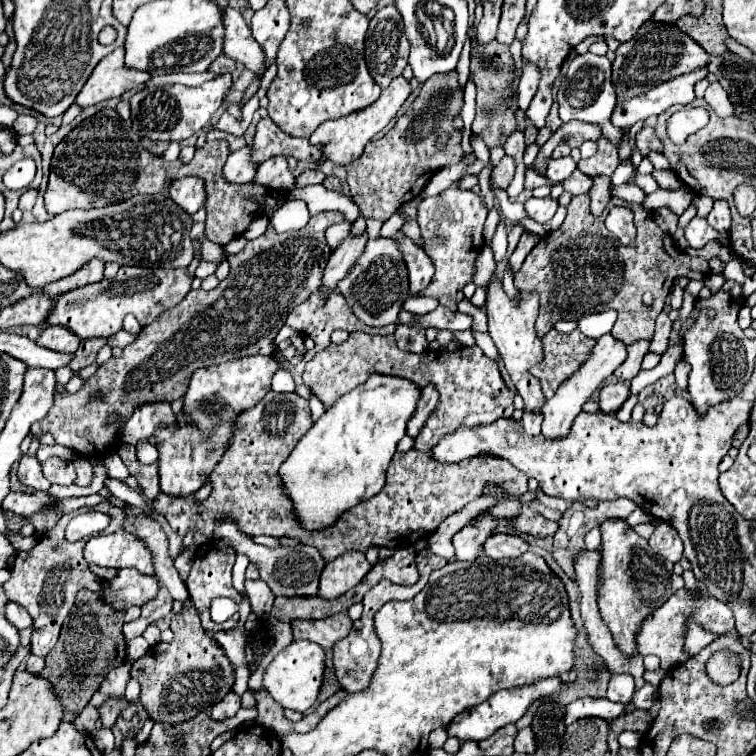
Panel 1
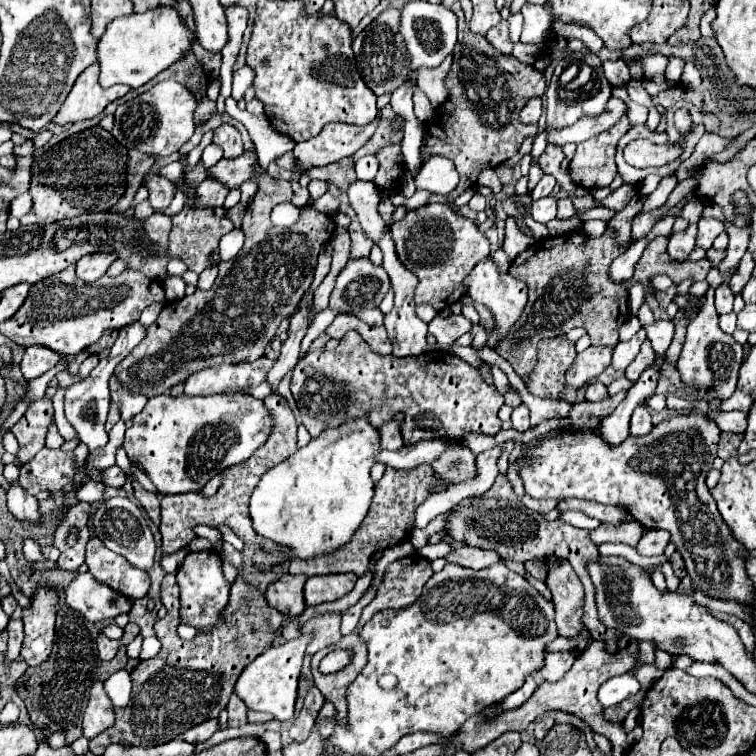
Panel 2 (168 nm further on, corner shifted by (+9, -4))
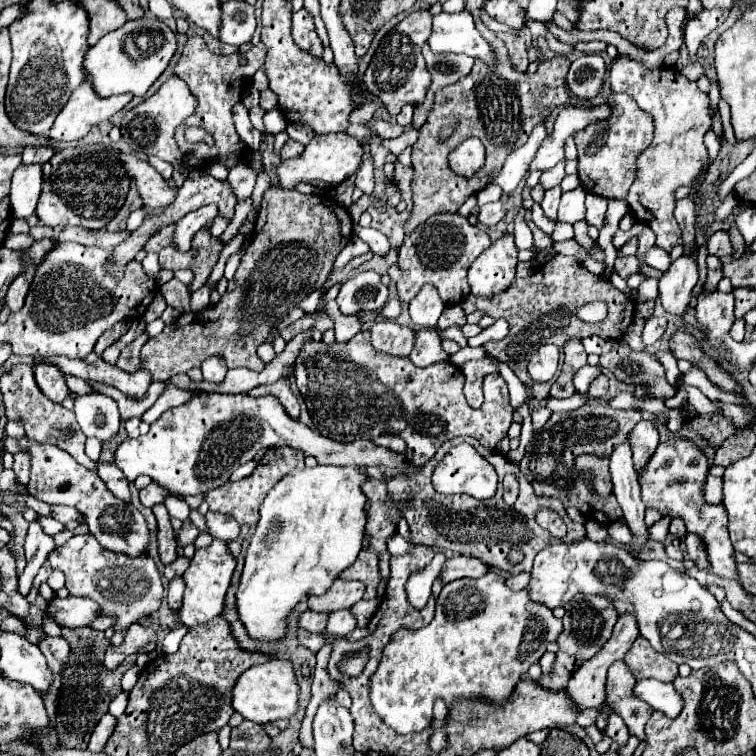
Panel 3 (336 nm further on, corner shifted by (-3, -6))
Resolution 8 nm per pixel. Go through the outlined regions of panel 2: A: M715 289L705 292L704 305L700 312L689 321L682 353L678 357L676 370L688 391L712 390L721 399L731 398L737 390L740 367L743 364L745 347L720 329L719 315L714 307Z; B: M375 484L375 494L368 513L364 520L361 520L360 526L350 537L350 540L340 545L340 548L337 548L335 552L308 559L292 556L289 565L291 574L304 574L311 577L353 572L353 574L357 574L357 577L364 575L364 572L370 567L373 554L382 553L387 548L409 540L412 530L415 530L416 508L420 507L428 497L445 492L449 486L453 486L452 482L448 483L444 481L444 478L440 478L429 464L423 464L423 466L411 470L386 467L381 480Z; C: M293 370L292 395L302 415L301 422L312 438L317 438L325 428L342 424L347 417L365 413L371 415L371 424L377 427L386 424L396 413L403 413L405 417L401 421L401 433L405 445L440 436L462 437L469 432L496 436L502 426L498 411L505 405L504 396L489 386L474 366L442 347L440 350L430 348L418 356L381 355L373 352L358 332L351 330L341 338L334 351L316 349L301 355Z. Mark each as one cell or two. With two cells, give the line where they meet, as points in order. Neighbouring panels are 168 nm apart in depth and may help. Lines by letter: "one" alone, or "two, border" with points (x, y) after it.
A: one
B: one
C: one

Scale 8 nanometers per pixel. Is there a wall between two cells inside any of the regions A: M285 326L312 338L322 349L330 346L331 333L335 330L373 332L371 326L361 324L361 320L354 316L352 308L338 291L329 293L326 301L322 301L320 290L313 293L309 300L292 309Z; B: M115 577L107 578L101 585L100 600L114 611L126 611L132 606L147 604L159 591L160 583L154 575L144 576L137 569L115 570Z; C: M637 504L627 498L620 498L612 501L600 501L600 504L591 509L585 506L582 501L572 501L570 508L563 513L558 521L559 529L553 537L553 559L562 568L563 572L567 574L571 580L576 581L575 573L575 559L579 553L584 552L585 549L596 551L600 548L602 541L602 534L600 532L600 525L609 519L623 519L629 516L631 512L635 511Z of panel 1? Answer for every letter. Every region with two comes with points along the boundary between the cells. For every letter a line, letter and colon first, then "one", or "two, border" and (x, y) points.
A: one
B: one
C: two, border (599, 527), (593, 527), (582, 539), (586, 548)

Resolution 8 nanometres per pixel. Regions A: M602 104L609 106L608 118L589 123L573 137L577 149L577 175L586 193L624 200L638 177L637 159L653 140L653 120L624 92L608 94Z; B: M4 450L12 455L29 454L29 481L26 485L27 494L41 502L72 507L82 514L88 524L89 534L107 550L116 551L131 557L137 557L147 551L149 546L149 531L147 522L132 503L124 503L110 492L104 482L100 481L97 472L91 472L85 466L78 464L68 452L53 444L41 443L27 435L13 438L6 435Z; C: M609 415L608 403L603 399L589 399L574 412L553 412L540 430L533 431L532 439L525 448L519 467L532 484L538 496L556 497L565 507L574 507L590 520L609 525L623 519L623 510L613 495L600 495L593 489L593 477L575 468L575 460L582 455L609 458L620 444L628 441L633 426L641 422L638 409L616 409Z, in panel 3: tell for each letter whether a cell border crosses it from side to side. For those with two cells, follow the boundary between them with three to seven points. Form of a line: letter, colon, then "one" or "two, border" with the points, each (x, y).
A: one
B: one
C: one

